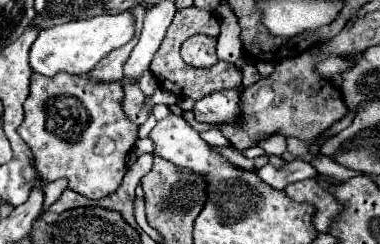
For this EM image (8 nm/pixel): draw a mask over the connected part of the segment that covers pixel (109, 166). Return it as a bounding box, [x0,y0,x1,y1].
[18,74,138,200]

